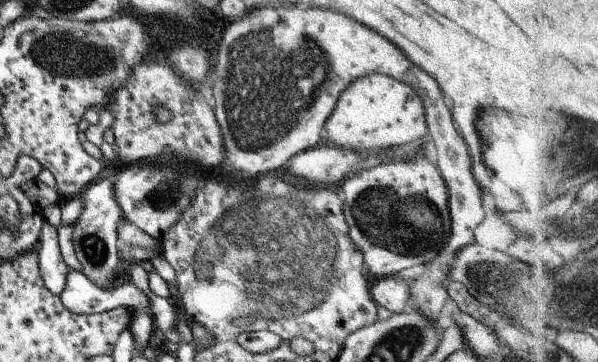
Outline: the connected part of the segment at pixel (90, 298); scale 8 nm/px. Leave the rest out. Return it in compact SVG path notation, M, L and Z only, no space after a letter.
M71 269L59 298L61 304L73 314L97 314L118 306L126 306L131 310L149 307L143 291L130 279L115 283L110 289L99 288L82 272Z

